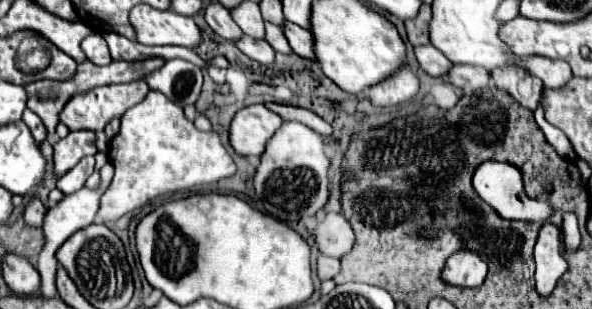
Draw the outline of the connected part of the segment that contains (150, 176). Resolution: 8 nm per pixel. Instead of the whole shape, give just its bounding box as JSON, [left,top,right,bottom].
[98,91,236,223]

